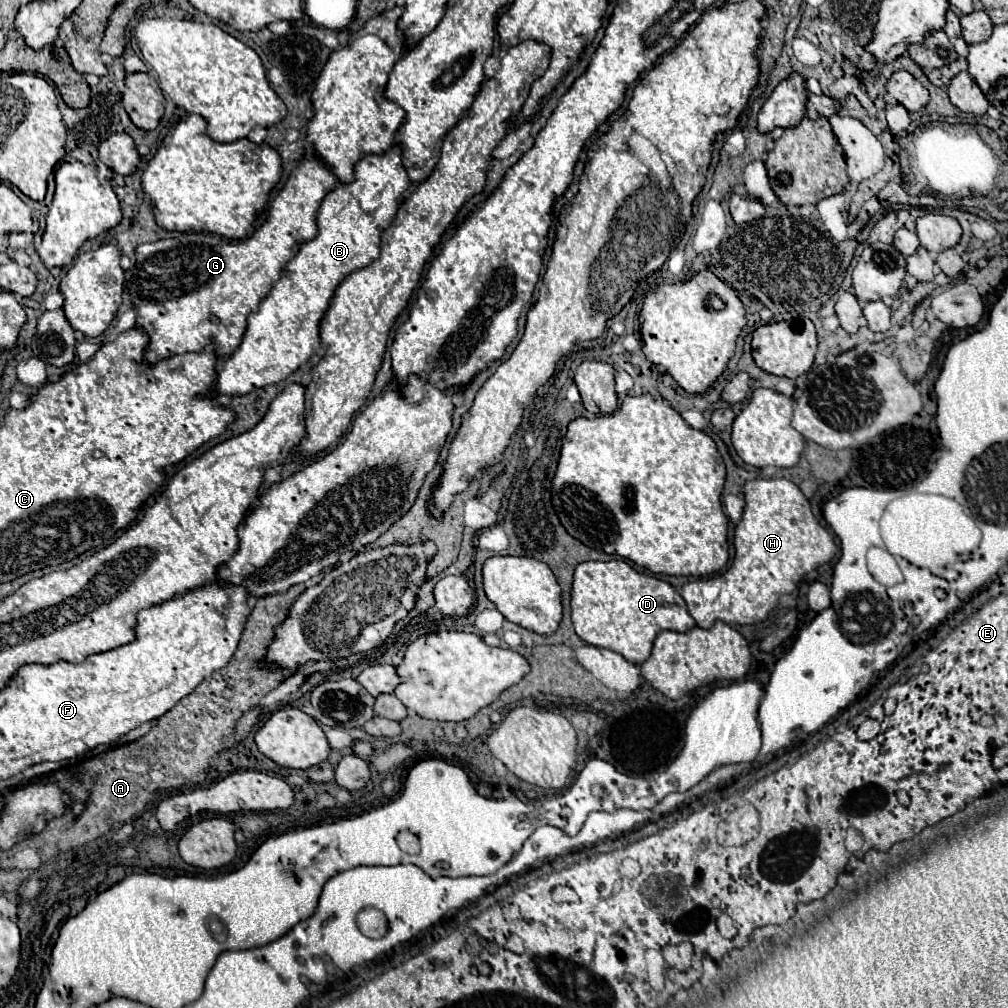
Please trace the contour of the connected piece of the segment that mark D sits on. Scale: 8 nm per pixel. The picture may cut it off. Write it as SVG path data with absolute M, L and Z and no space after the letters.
M623 560L581 562L575 568L571 620L583 642L613 650L631 664L643 664L649 658L653 640L659 632L687 632L695 626L685 600L667 582L641 574Z

